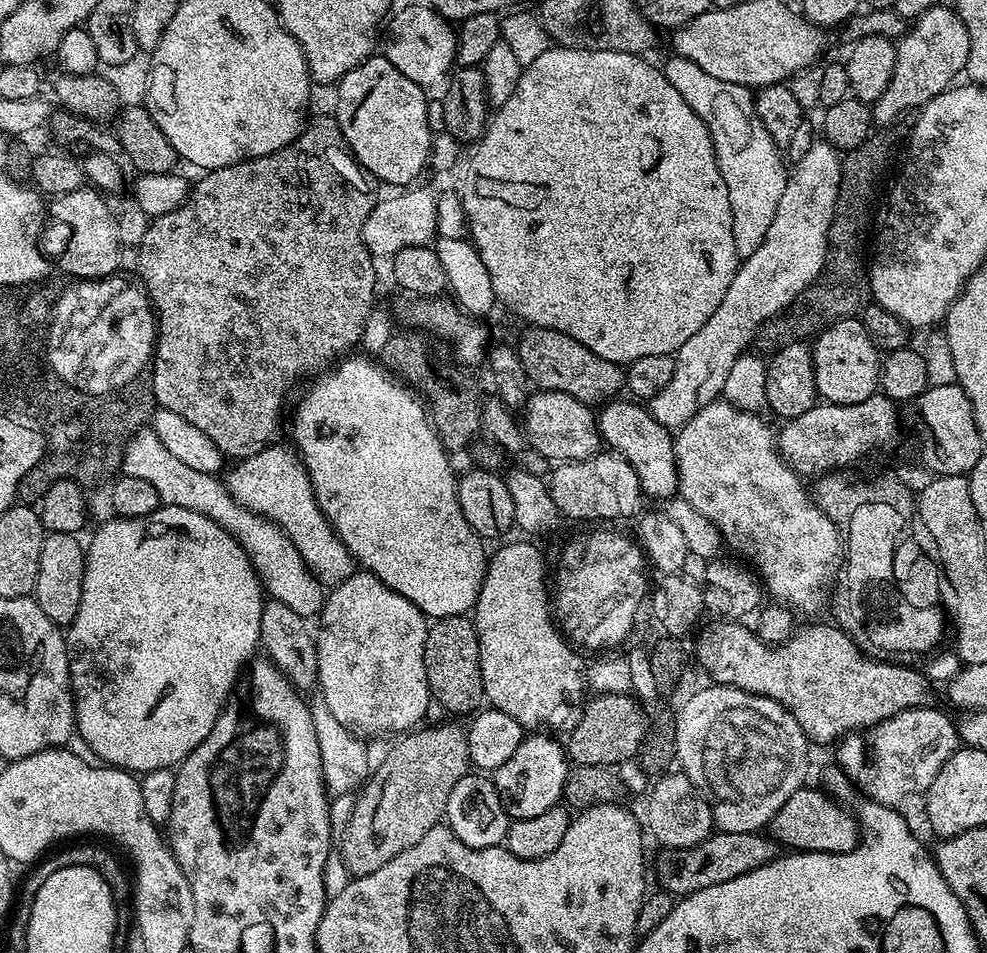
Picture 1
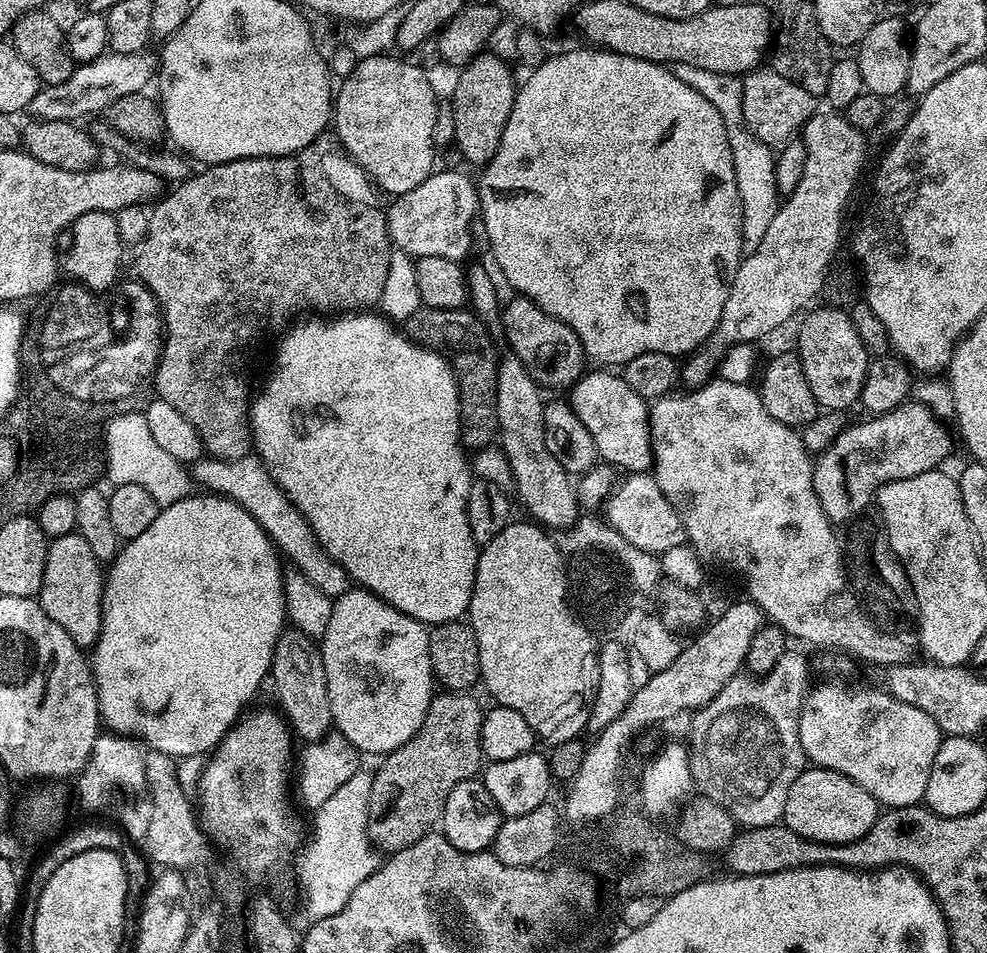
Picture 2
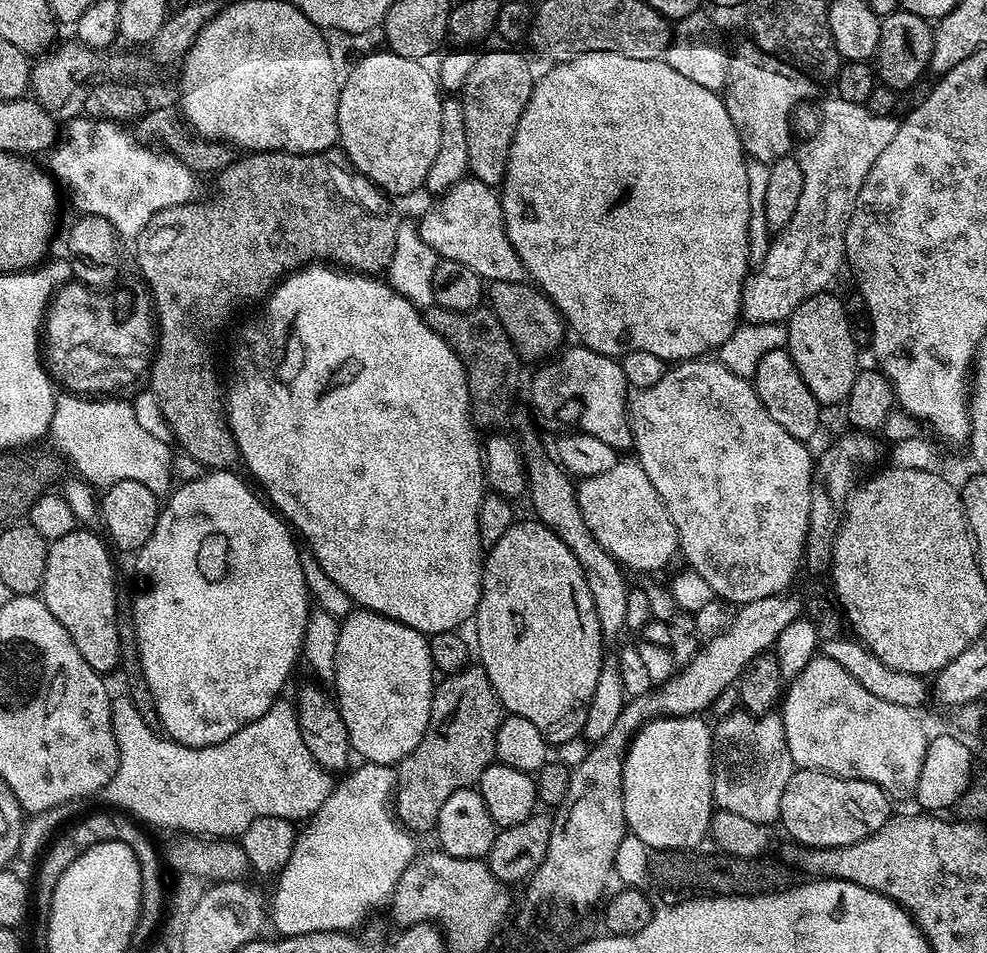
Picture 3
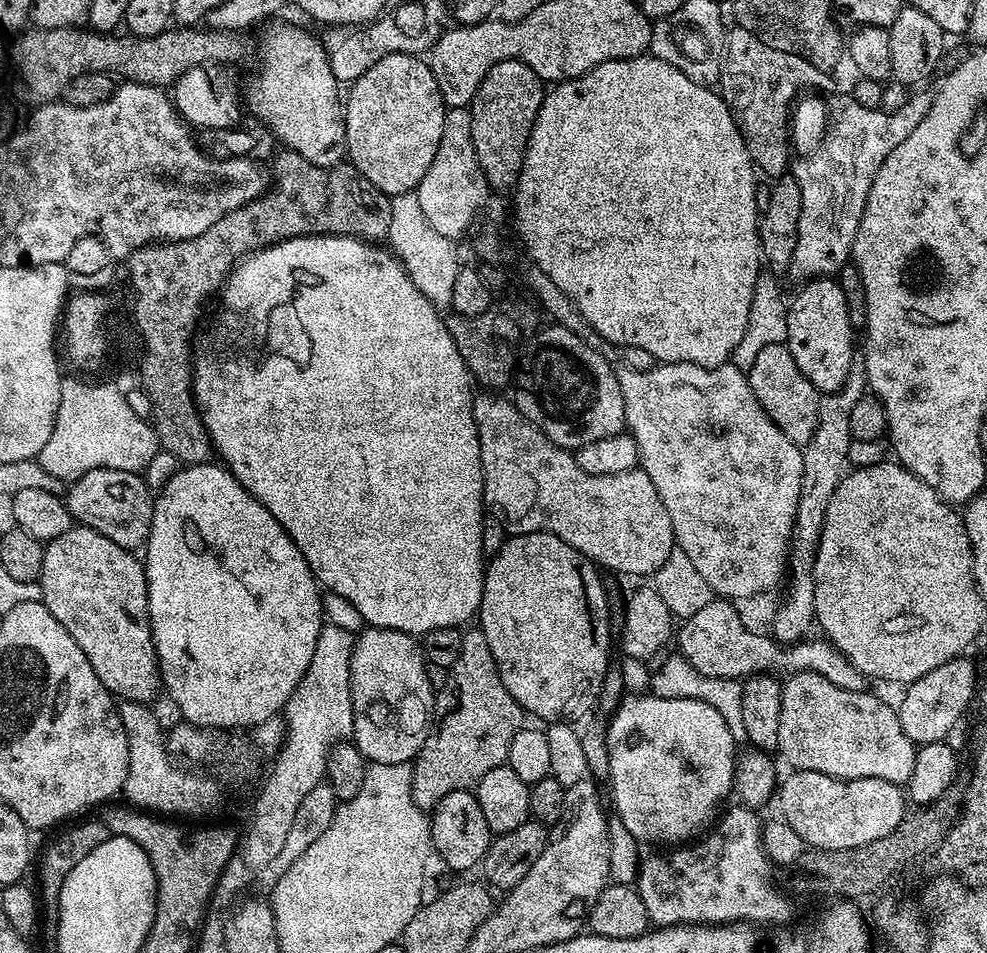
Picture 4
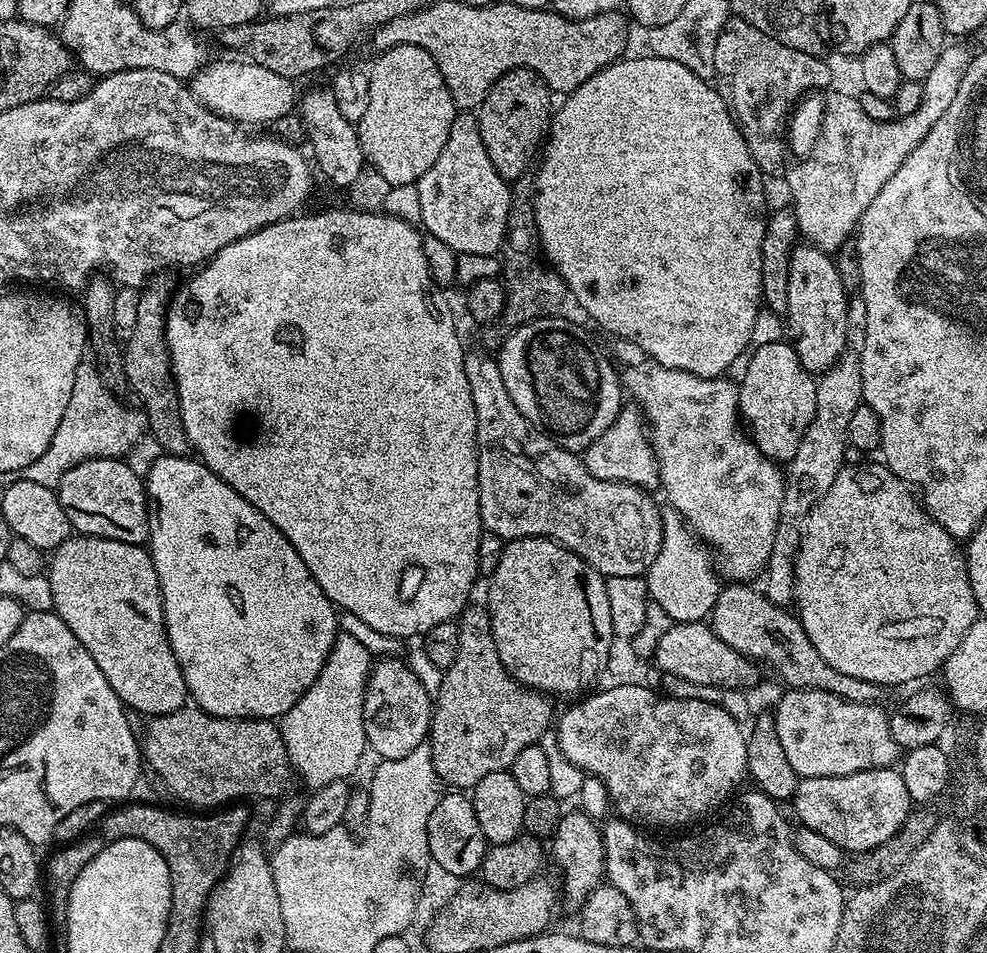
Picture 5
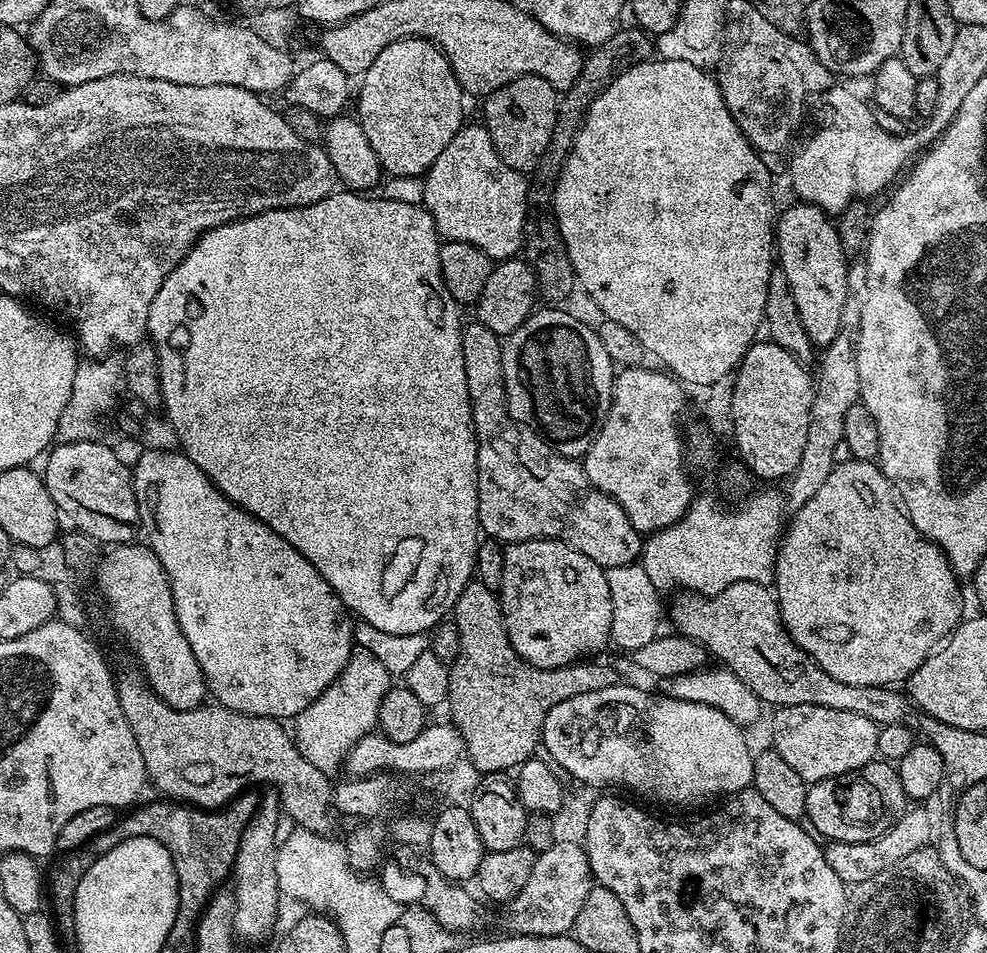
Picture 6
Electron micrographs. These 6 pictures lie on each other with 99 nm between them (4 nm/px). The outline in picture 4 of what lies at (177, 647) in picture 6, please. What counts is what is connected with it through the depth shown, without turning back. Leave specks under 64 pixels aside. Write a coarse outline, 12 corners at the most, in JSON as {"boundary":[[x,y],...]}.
{"boundary":[[73,526],[44,544],[43,604],[113,697],[160,663],[135,551]]}

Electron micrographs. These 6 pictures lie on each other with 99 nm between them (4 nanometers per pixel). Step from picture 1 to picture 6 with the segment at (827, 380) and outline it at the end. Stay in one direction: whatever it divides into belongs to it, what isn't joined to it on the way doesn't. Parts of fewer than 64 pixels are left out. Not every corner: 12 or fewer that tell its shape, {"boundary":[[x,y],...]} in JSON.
{"boundary":[[795,202],[774,224],[779,271],[817,349],[842,326],[849,257],[833,217]]}

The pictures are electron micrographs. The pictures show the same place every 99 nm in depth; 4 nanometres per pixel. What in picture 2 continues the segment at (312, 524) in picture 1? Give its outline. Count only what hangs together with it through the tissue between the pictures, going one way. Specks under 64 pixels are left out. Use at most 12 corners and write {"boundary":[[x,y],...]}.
{"boundary":[[259,456],[201,458],[193,485],[238,502],[333,598],[352,580]]}

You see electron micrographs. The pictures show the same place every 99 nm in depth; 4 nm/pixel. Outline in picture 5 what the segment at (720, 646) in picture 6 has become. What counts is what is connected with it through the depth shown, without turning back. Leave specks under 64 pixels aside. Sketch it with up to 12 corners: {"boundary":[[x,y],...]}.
{"boundary":[[728,582],[714,634],[769,664],[789,689],[850,702],[883,687],[830,666],[788,608],[759,587]]}

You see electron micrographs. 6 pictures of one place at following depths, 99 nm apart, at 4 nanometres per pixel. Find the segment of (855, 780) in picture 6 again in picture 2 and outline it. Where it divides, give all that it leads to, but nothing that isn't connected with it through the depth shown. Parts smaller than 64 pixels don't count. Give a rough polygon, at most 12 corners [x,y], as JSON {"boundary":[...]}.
{"boundary":[[808,766],[782,823],[802,838],[866,835],[876,800],[834,770]]}

